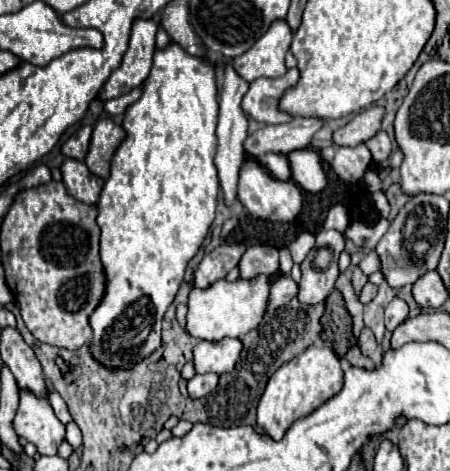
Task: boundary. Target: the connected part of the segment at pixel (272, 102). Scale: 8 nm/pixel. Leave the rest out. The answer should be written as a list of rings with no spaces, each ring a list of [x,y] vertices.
[[[289,69],[283,77],[279,79],[255,79],[249,85],[249,91],[243,97],[243,111],[253,117],[259,123],[271,125],[271,123],[285,123],[285,121],[293,121],[291,115],[283,113],[279,109],[279,101],[283,97],[283,93],[291,87],[295,87],[299,81],[299,69]]]

